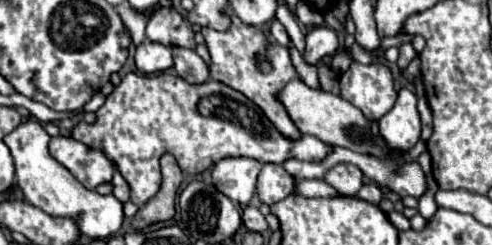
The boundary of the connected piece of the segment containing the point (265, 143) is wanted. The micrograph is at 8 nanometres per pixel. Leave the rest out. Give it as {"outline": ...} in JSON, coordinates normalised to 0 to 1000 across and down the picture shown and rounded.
{"outline":[[[258,298],[193,461],[193,494],[161,494],[144,559],[205,616],[242,690],[266,771],[262,820],[278,845],[291,845],[325,771],[323,649],[331,624],[348,624],[376,706],[396,714],[457,641],[510,641],[563,673],[587,641],[648,665],[677,616],[636,551],[612,551],[608,567],[571,551],[522,429],[445,331],[425,322],[413,347],[384,347],[339,298],[319,314]]]}

